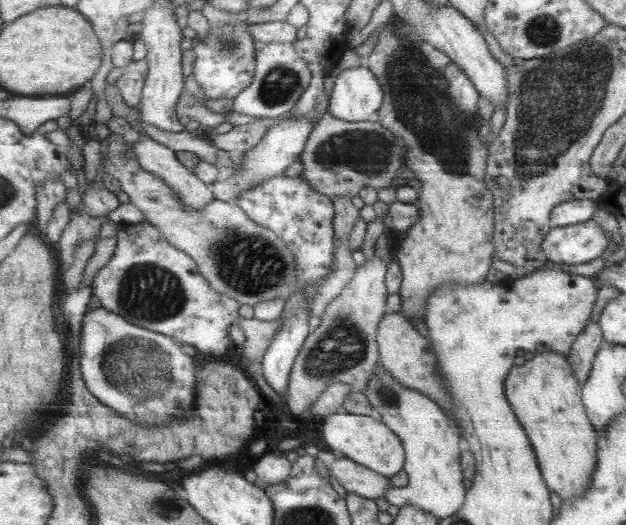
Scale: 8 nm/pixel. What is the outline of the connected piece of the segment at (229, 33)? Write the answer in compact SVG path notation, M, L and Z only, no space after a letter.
M240 21L224 27L212 28L208 39L194 39L193 47L196 53L196 63L193 76L211 99L236 99L248 89L258 76L258 42L250 33L252 23Z

